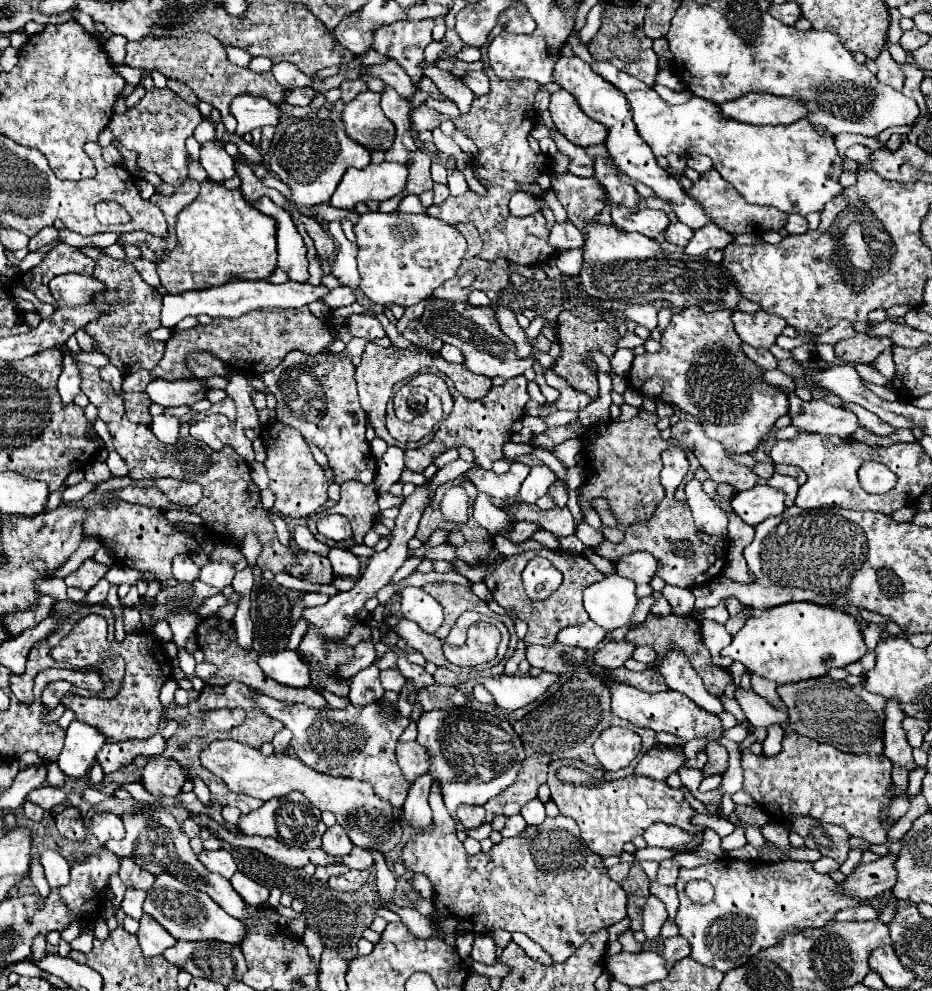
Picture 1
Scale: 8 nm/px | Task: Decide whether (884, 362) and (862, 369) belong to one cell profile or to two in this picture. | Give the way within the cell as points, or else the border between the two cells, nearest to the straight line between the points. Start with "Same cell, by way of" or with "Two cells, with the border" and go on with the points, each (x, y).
Two cells, with the border (876, 369), (888, 380), (889, 385)

